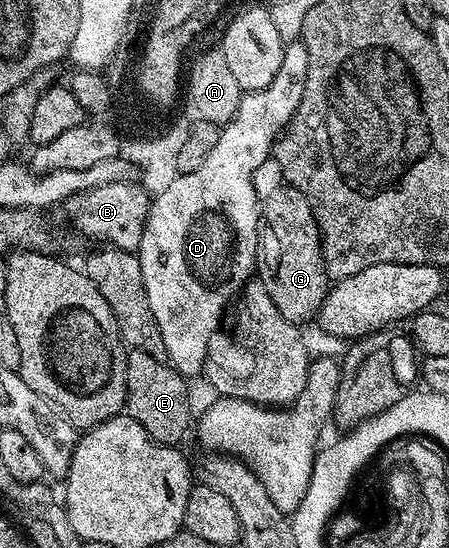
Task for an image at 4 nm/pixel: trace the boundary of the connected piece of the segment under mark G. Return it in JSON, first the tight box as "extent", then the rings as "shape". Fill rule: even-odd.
{"extent":[256,188,331,323],"shape":[[[284,188],[275,190],[266,201],[264,198],[260,206],[256,272],[279,315],[288,321],[302,323],[312,317],[314,320],[320,314],[321,305],[330,291],[331,279],[325,270],[319,227],[307,199],[298,189]]]}

